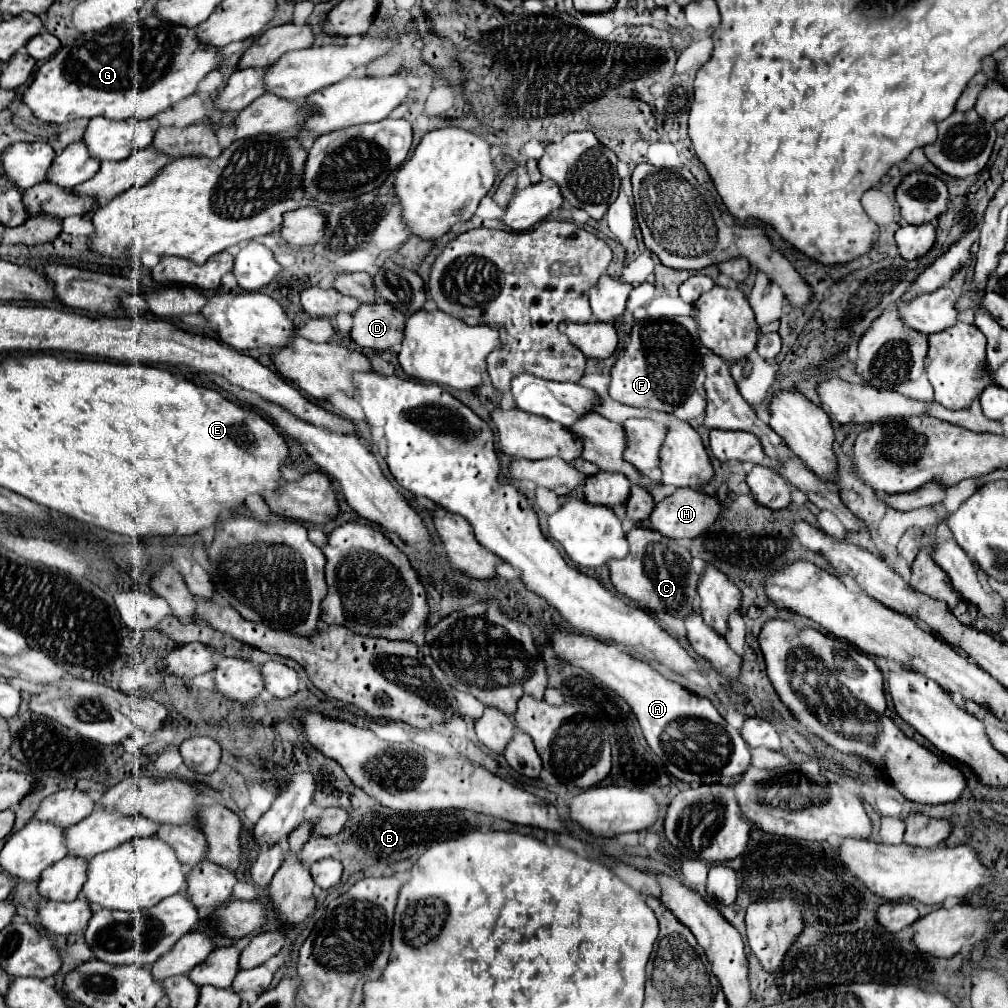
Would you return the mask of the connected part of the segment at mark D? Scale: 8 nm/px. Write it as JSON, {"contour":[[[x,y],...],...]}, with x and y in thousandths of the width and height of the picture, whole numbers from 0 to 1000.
{"contour":[[[386,301],[358,303],[350,313],[348,336],[360,346],[384,348],[400,338],[400,326],[402,314]]]}

